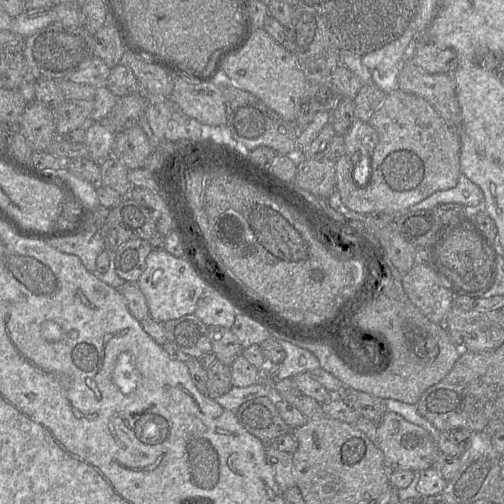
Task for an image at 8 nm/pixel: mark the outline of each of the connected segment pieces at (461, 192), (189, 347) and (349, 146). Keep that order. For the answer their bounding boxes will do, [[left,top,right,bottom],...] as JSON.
[[407,174,484,210],[163,314,212,358],[343,119,378,168]]

